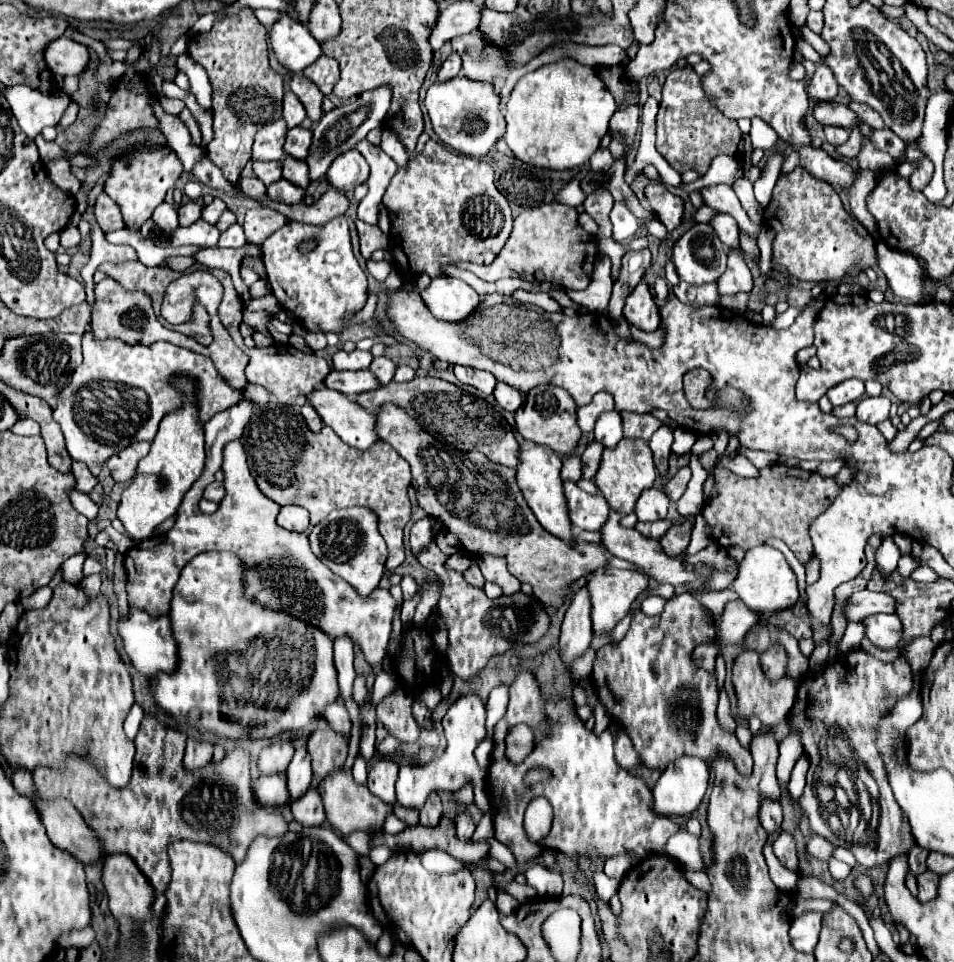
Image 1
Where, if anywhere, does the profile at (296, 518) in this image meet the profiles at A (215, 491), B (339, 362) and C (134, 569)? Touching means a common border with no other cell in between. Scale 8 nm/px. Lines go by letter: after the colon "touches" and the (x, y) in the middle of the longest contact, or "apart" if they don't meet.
A: apart
B: apart
C: touches (284, 527)

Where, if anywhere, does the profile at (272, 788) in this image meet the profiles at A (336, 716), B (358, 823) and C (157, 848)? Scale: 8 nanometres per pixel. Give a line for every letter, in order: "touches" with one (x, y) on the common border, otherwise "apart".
A: apart
B: apart
C: touches (253, 797)

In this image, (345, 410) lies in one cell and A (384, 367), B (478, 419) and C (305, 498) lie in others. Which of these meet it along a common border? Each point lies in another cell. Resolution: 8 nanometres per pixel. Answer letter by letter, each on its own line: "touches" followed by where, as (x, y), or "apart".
A: apart
B: touches (364, 407)
C: touches (348, 443)

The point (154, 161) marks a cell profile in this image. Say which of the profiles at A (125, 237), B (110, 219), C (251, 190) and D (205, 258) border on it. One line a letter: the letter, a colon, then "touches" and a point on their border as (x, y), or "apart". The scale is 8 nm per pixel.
A: touches (132, 227)
B: touches (117, 205)
C: apart
D: apart

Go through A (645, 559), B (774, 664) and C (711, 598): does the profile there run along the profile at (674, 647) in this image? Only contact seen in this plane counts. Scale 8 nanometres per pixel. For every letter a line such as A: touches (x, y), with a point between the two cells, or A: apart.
A: touches (683, 592)
B: apart
C: touches (698, 601)

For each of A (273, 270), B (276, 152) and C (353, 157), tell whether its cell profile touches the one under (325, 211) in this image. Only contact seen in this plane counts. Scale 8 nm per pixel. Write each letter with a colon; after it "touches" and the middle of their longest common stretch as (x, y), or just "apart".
A: touches (312, 223)
B: apart
C: touches (338, 189)

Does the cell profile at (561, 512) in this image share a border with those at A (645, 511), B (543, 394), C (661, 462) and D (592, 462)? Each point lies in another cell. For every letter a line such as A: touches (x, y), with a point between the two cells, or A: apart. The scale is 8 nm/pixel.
A: apart
B: touches (547, 446)
C: apart
D: apart

